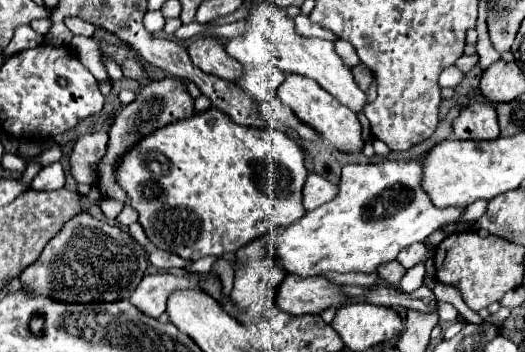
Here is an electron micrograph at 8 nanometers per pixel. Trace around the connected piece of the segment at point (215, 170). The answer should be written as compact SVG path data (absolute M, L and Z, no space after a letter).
M208 109L190 119L176 121L142 139L118 163L118 183L128 193L130 205L140 213L148 239L182 259L236 253L264 233L296 223L304 213L302 185L308 177L302 147L282 131L242 127L226 113Z

